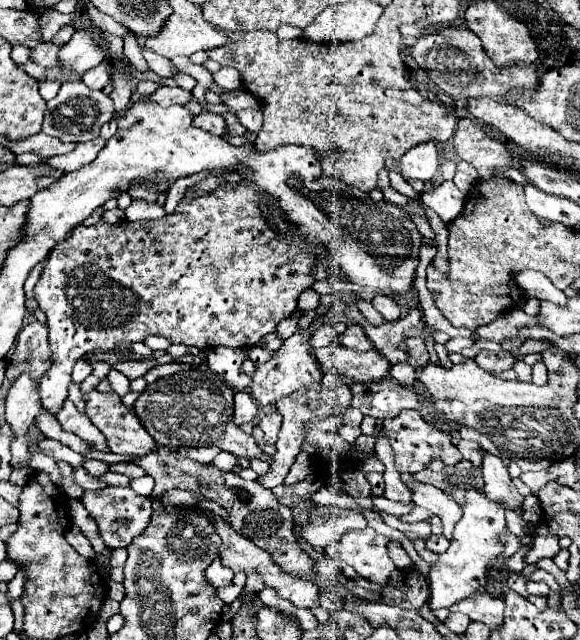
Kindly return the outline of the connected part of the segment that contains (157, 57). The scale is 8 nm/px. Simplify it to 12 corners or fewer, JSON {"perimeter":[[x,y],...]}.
{"perimeter":[[138,37],[141,52],[149,68],[163,78],[175,78],[177,68],[161,58],[161,54],[143,46]]}

